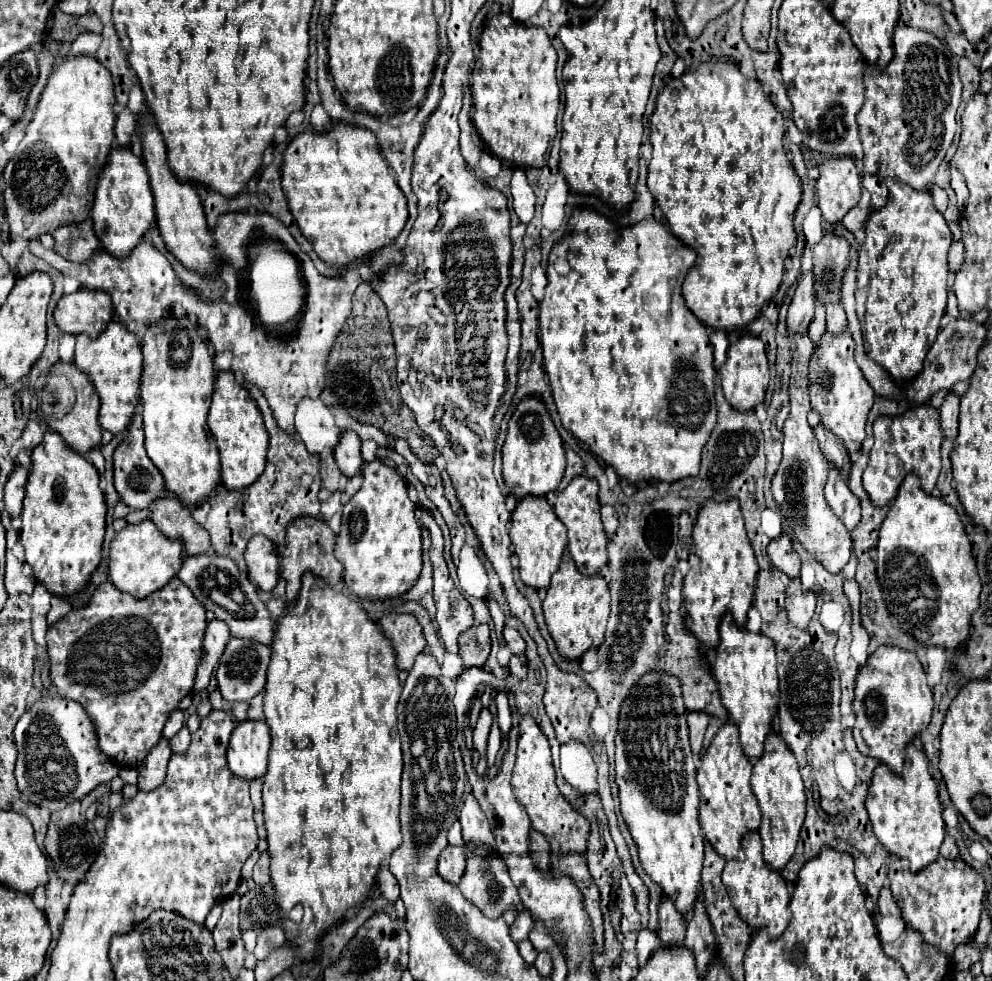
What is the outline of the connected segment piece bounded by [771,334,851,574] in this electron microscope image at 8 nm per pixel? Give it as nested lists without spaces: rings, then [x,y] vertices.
[[[797,334],[791,340],[795,344],[795,348],[793,348],[793,362],[791,362],[791,386],[789,386],[789,392],[791,392],[791,414],[789,414],[789,420],[785,422],[785,428],[783,428],[783,432],[785,432],[783,460],[781,460],[779,470],[777,470],[775,478],[773,478],[771,490],[773,490],[773,498],[779,504],[783,516],[793,526],[797,540],[807,548],[807,552],[813,558],[817,558],[825,566],[825,570],[837,574],[849,562],[849,556],[851,556],[851,534],[843,526],[843,522],[833,514],[833,510],[829,508],[829,504],[823,498],[823,488],[825,488],[825,480],[827,480],[829,462],[823,456],[823,452],[819,448],[819,442],[817,442],[811,426],[807,424],[807,412],[811,410],[811,404],[809,404],[809,368],[807,366],[809,366],[811,354],[813,354],[813,342],[809,340],[809,334]]]

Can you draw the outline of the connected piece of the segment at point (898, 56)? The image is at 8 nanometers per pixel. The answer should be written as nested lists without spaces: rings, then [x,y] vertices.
[[[911,26],[895,28],[895,56],[887,68],[879,70],[869,66],[869,76],[865,76],[865,104],[857,114],[859,136],[863,142],[863,186],[871,194],[871,208],[879,210],[887,202],[887,178],[903,180],[903,184],[915,190],[929,190],[933,176],[939,170],[947,148],[953,142],[957,122],[955,112],[961,102],[961,80],[957,74],[957,62],[951,50],[937,36],[925,30],[915,30]]]

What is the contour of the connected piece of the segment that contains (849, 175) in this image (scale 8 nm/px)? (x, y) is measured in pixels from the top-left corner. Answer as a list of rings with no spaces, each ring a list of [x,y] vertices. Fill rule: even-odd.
[[[835,158],[827,160],[819,166],[819,180],[817,180],[817,198],[819,198],[819,208],[823,212],[823,218],[827,222],[841,222],[843,216],[855,208],[861,200],[861,176],[855,168],[855,162],[851,158]]]

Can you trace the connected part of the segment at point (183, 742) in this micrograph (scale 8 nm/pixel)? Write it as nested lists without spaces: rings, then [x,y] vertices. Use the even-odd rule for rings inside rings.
[[[183,724],[183,728],[171,738],[171,750],[173,752],[183,752],[183,750],[187,750],[189,742],[191,742],[191,734],[189,734],[187,724]]]

